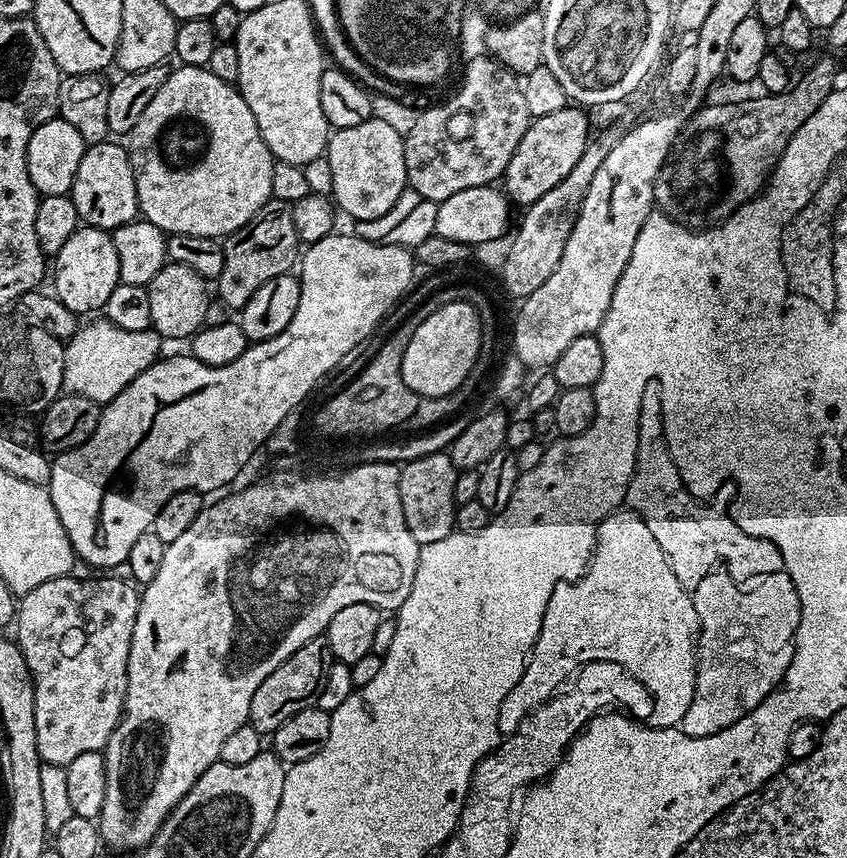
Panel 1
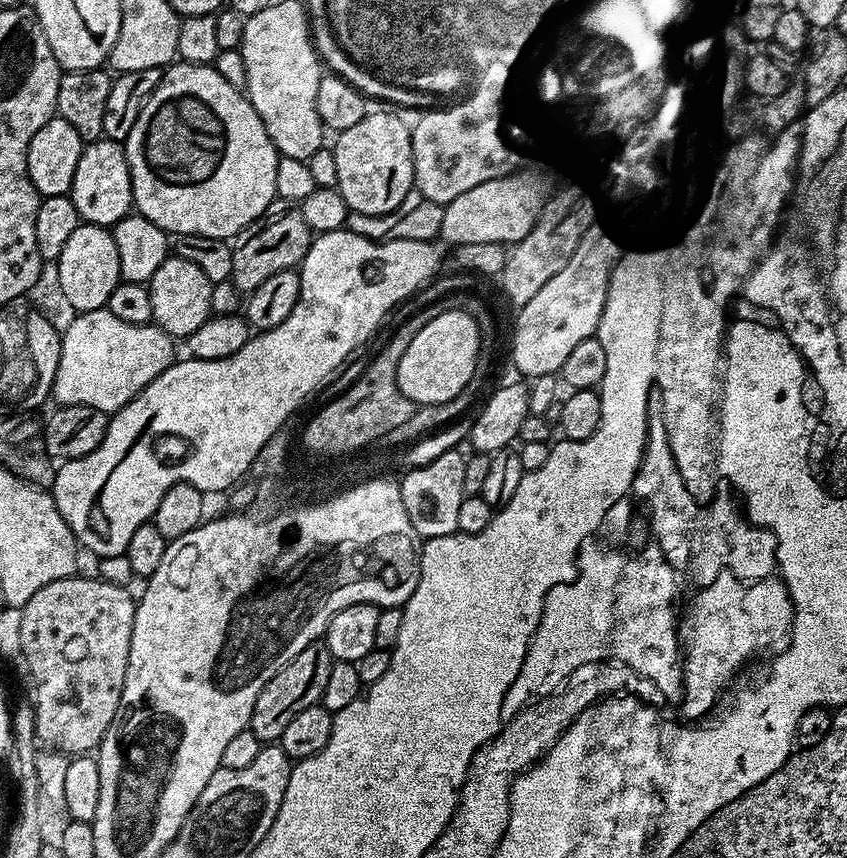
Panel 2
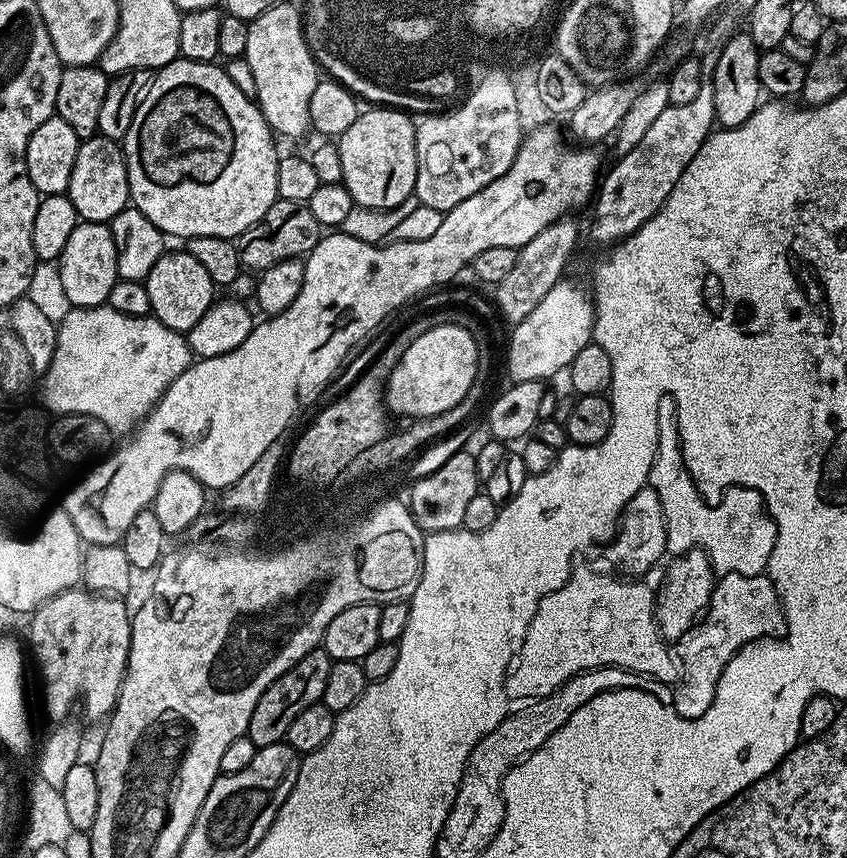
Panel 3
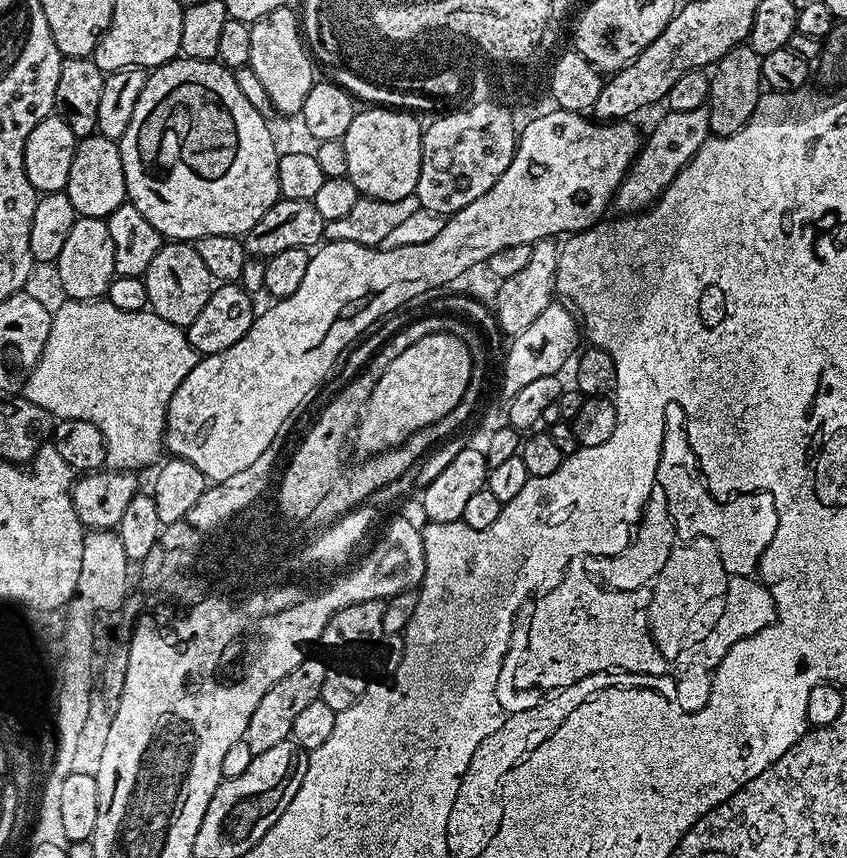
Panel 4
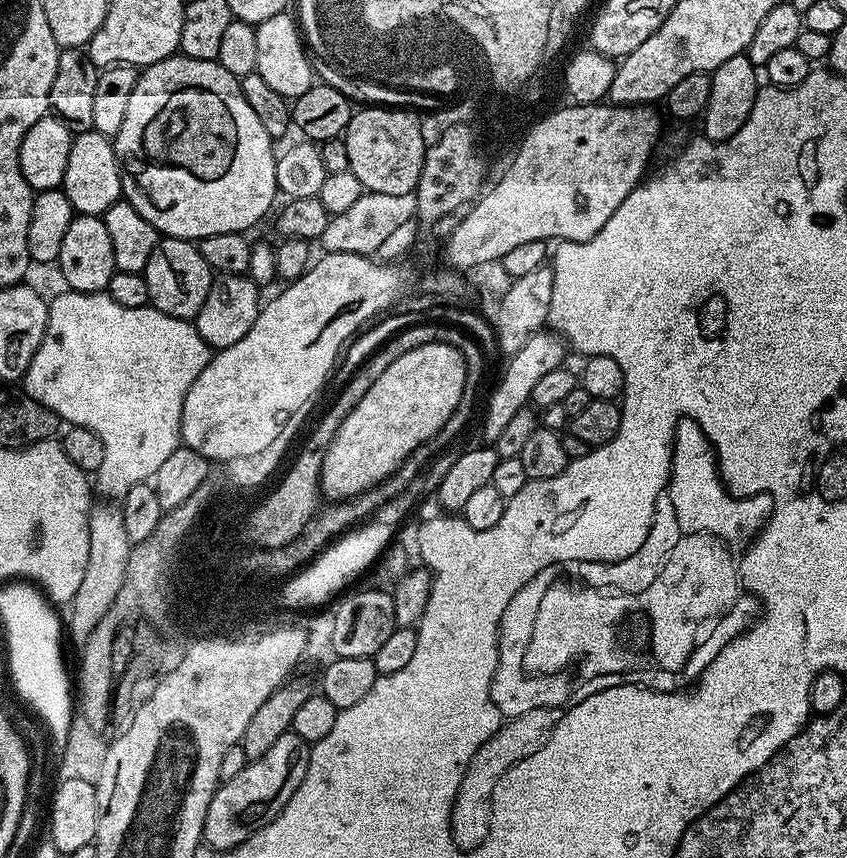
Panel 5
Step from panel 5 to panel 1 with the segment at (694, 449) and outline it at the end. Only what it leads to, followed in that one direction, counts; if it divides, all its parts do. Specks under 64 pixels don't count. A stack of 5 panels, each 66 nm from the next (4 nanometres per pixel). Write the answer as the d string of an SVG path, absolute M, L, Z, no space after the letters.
M659 380L646 382L638 414L638 450L634 474L628 483L626 504L650 526L650 534L658 542L674 578L691 594L708 572L723 565L733 577L752 576L784 571L779 543L767 540L764 534L751 536L741 530L723 511L715 512L707 503L695 500L686 490L672 461L668 441L664 438L664 415Z

